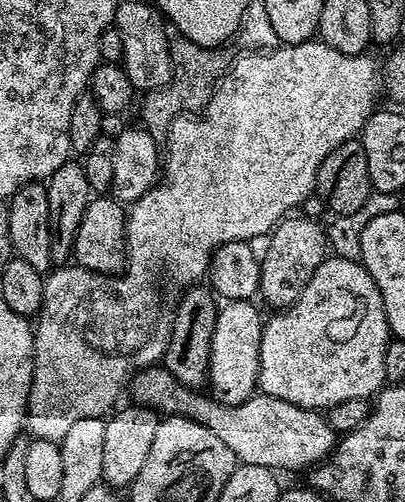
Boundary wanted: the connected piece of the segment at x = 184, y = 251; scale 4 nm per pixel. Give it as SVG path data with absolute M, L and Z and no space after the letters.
M321 41L291 43L278 45L275 48L275 51L258 49L253 53L239 54L231 63L229 71L218 82L218 86L214 88L212 97L201 114L197 117L190 113L178 115L170 122L170 126L166 128L164 140L164 170L150 191L144 193L144 197L140 197L128 207L124 240L124 270L121 273L101 275L95 271L89 271L87 267L62 265L45 276L42 309L37 312L36 322L33 324L34 372L30 386L30 400L26 402L25 426L33 438L61 441L64 433L68 433L68 429L72 429L76 421L103 418L115 406L113 403L117 401L118 394L124 391L131 378L146 367L155 366L165 356L166 343L170 339L174 309L178 306L178 300L189 288L201 284L207 278L210 258L214 256L214 250L232 241L245 243L255 241L254 239L260 238L261 235L262 238L269 236L283 219L298 209L293 207L300 206L309 195L315 194L316 173L320 165L324 165L324 157L328 157L332 149L361 136L362 127L376 110L374 102L378 99L378 91L380 95L380 63L377 63L370 53L345 55Z

